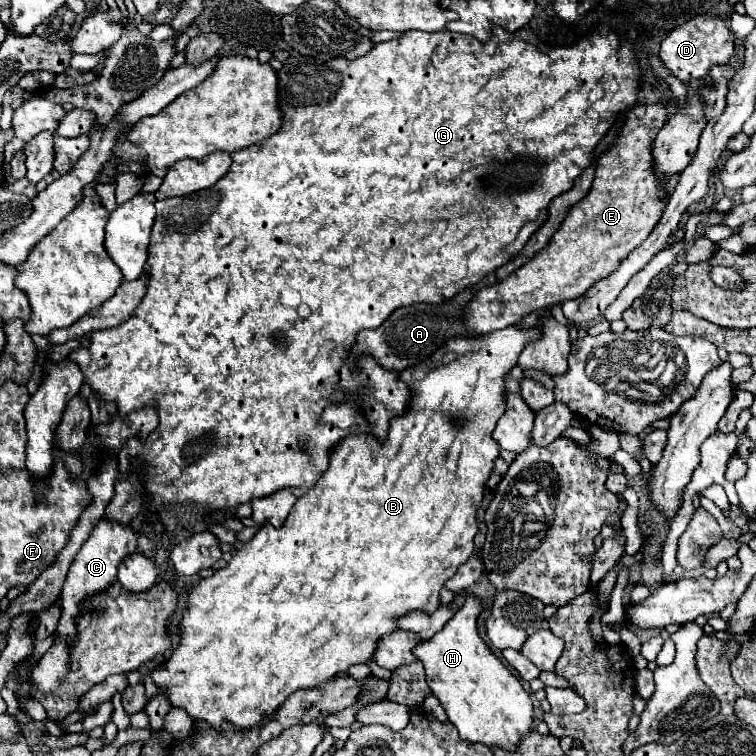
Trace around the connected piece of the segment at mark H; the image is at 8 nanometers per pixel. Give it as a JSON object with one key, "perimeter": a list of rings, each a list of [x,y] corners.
{"perimeter":[[[467,595],[455,617],[435,637],[419,643],[413,655],[425,665],[431,693],[441,701],[449,721],[465,741],[515,753],[519,741],[533,729],[533,701],[521,681],[479,637],[477,617],[481,609],[481,601]]]}

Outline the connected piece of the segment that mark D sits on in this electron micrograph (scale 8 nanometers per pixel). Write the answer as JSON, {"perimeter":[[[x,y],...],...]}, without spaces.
{"perimeter":[[[691,19],[679,27],[675,27],[663,41],[661,41],[661,49],[659,49],[659,57],[665,63],[667,69],[671,69],[671,73],[681,79],[683,83],[691,81],[691,79],[703,79],[711,67],[715,65],[725,65],[729,61],[729,57],[733,55],[733,33],[731,29],[717,19],[715,21],[715,29],[711,33],[703,33],[699,31],[697,23]]]}

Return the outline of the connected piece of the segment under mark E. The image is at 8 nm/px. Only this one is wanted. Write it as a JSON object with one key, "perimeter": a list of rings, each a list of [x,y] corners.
{"perimeter":[[[661,101],[653,105],[637,105],[625,113],[625,123],[617,139],[597,159],[595,179],[589,193],[567,211],[551,241],[507,279],[483,287],[475,295],[465,313],[467,325],[475,335],[509,327],[519,323],[521,317],[531,311],[583,295],[595,281],[615,271],[619,261],[647,239],[655,223],[661,219],[663,207],[667,207],[667,201],[659,199],[659,183],[669,187],[669,191],[675,191],[675,183],[679,181],[679,175],[659,179],[659,175],[655,175],[655,163],[651,163],[651,147],[665,119],[667,103]]]}

